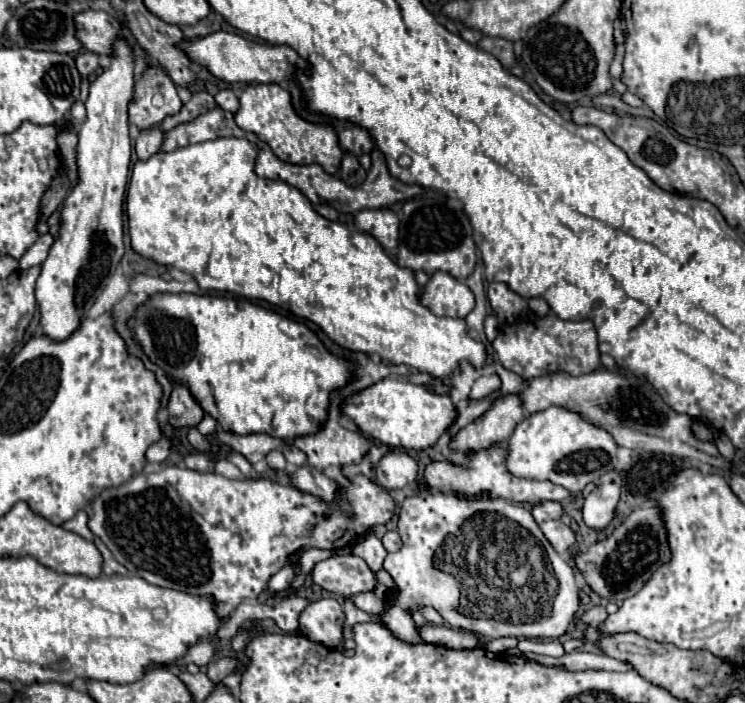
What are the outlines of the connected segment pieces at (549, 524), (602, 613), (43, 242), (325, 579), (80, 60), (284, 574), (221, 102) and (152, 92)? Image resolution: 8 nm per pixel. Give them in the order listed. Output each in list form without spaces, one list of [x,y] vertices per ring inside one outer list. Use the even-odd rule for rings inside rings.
[[[545,521],[541,525],[543,535],[547,537],[547,541],[553,545],[553,549],[559,555],[565,555],[571,551],[571,547],[575,545],[575,533],[571,527],[567,527],[561,521]]]
[[[591,607],[591,609],[585,609],[583,615],[577,617],[577,623],[585,623],[585,625],[593,625],[597,627],[599,623],[603,623],[607,619],[607,611],[605,607]]]
[[[49,233],[41,235],[19,259],[19,269],[29,269],[29,267],[35,267],[35,265],[41,265],[43,259],[47,257],[47,251],[53,243],[53,237]]]
[[[335,555],[319,561],[311,571],[313,583],[339,597],[349,597],[361,591],[373,591],[375,573],[357,555]]]
[[[81,51],[75,61],[77,61],[77,69],[83,77],[89,77],[89,73],[93,73],[99,67],[99,55],[97,53],[89,53],[89,51]]]
[[[287,563],[287,567],[283,567],[279,573],[275,573],[271,577],[269,589],[271,591],[283,591],[283,589],[287,589],[293,583],[293,579],[295,579],[297,567],[299,567],[299,563]]]
[[[223,89],[223,91],[219,91],[219,93],[215,95],[215,101],[217,101],[217,105],[223,107],[225,111],[235,113],[235,111],[239,109],[239,99],[235,97],[235,93],[233,93],[231,89]]]
[[[147,65],[135,81],[133,99],[129,103],[129,123],[139,129],[157,127],[167,115],[179,113],[181,105],[177,87],[163,67]]]

